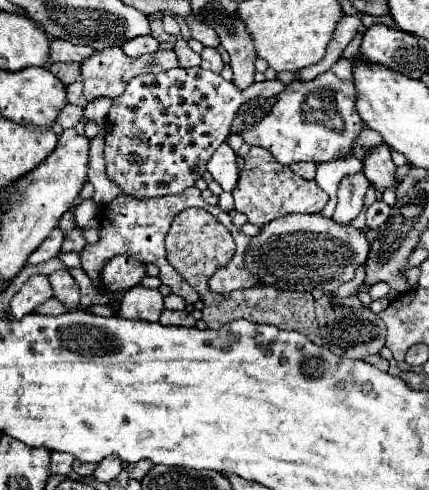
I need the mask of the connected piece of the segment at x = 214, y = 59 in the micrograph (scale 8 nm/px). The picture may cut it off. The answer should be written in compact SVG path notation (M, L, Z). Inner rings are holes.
M205 47L203 51L201 51L201 67L203 69L209 69L209 71L213 71L213 73L221 73L221 69L223 69L223 59L221 59L221 55L217 53L217 49L209 49L209 47Z

